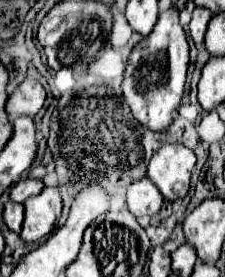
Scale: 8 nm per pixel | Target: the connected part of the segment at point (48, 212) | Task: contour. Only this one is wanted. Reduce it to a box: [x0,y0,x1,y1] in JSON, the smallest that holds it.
[19,186,63,244]

